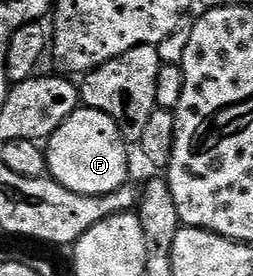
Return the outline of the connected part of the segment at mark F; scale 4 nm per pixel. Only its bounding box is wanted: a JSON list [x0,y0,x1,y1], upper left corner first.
[44,108,129,194]

